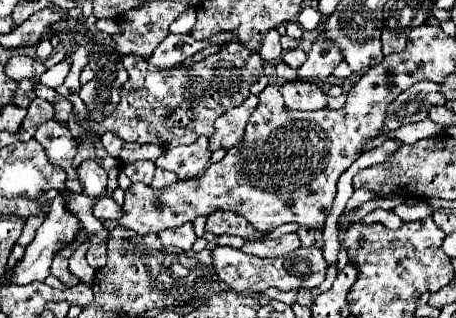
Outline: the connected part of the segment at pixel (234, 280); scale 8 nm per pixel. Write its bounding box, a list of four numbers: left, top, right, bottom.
[212,247,326,293]

